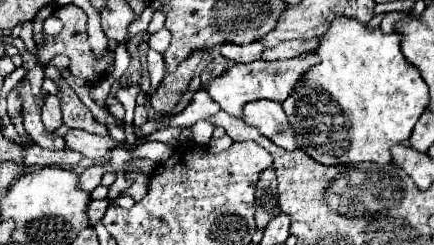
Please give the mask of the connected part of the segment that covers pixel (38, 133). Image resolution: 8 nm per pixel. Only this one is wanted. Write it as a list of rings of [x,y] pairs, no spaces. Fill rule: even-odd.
[[[28,51],[22,55],[22,61],[28,69],[28,75],[22,81],[20,87],[20,97],[22,97],[22,117],[24,117],[24,127],[30,139],[44,147],[44,149],[64,149],[64,137],[50,133],[44,129],[42,119],[40,119],[40,109],[42,109],[42,81],[44,81],[44,67],[34,61],[34,55]]]

